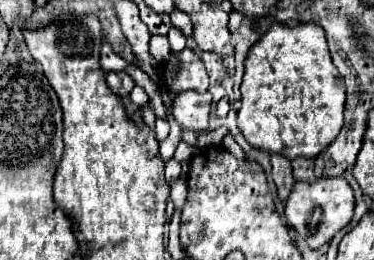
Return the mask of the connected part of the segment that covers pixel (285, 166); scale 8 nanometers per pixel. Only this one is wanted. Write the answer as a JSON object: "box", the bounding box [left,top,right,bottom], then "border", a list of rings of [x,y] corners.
{"box":[272,155,294,201],"border":[[[272,155],[272,179],[276,183],[278,189],[278,199],[286,201],[288,193],[294,185],[294,177],[292,177],[292,167],[290,161],[282,155]]]}

